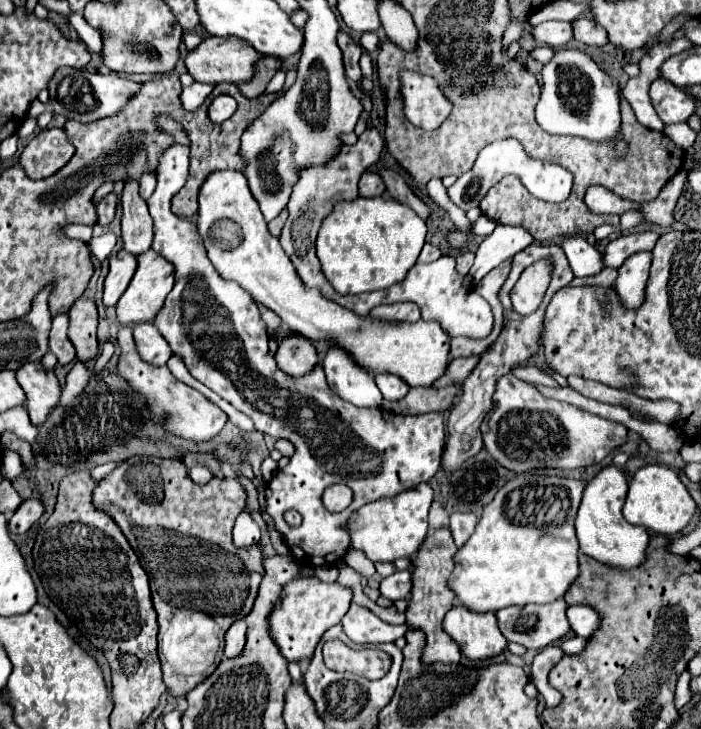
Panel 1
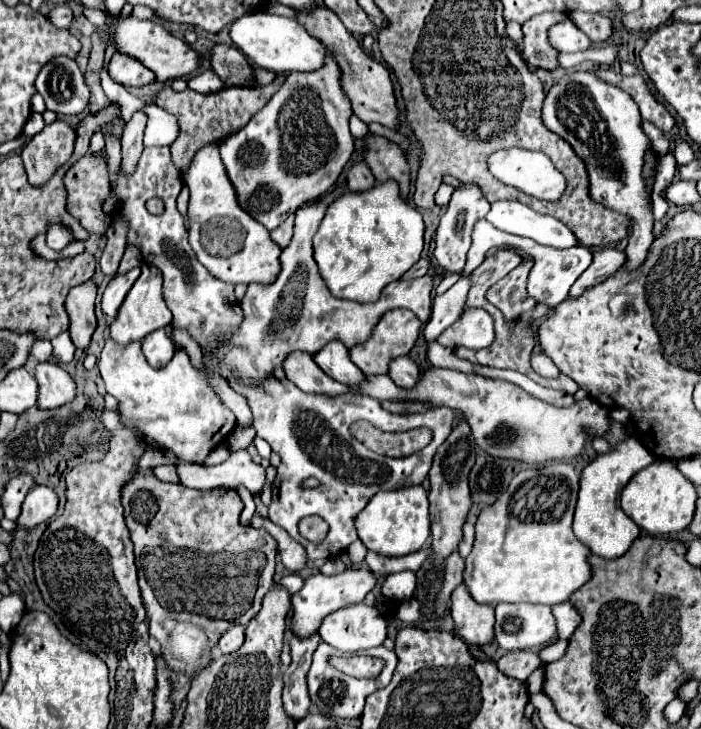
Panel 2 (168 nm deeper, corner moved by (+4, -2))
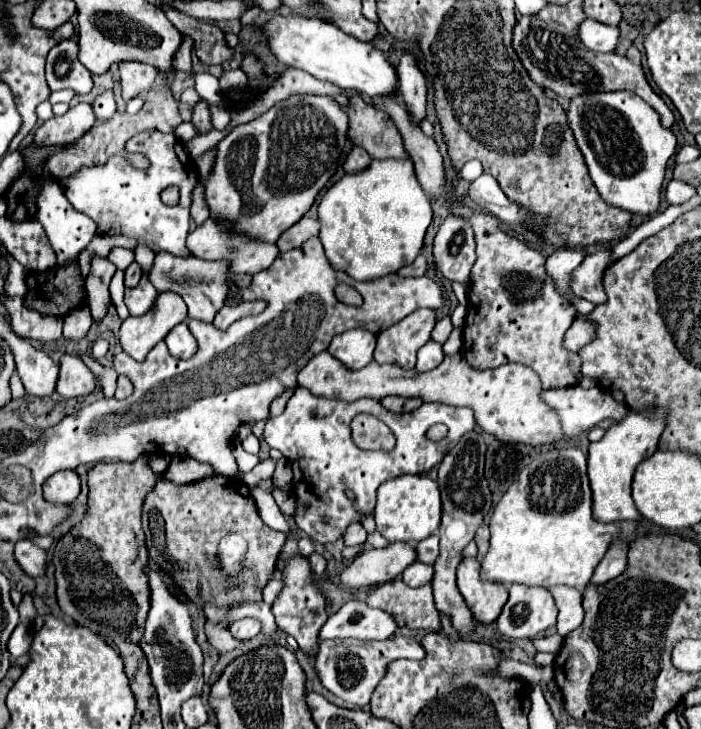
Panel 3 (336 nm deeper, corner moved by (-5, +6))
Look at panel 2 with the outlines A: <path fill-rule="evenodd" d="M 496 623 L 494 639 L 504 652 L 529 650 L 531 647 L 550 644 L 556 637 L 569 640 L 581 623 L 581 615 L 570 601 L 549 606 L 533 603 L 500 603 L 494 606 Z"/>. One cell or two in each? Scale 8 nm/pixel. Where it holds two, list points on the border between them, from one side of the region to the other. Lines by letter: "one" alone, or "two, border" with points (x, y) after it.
A: two, border (552, 606), (551, 610), (556, 622), (555, 634), (557, 636)

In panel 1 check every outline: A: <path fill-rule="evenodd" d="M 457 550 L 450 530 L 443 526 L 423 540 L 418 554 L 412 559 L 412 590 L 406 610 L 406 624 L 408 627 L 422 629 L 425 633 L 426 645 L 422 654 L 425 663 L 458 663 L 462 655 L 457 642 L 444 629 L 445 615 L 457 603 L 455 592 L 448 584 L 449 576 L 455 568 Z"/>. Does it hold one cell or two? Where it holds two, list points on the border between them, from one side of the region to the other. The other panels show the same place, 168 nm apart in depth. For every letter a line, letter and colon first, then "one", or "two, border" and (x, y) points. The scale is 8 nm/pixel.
A: one

